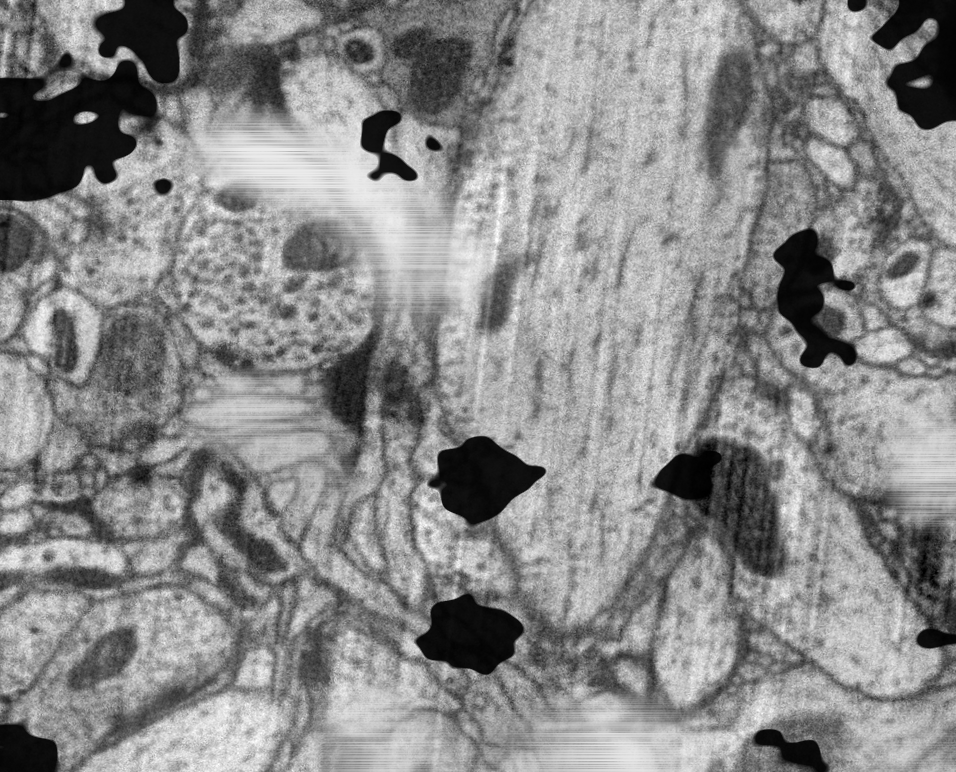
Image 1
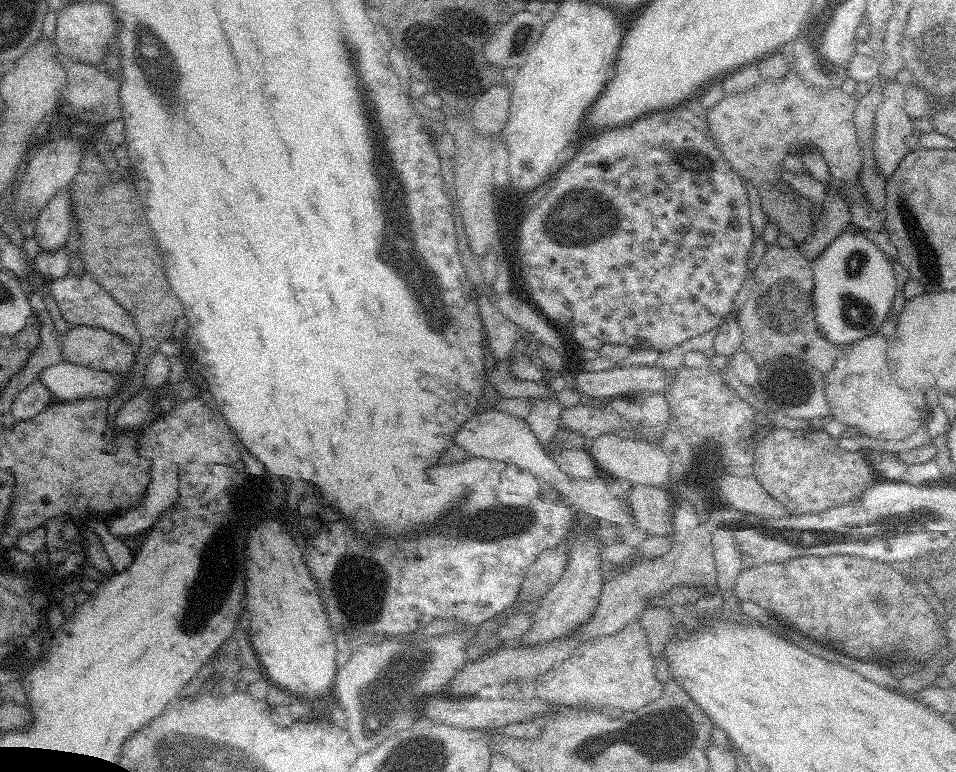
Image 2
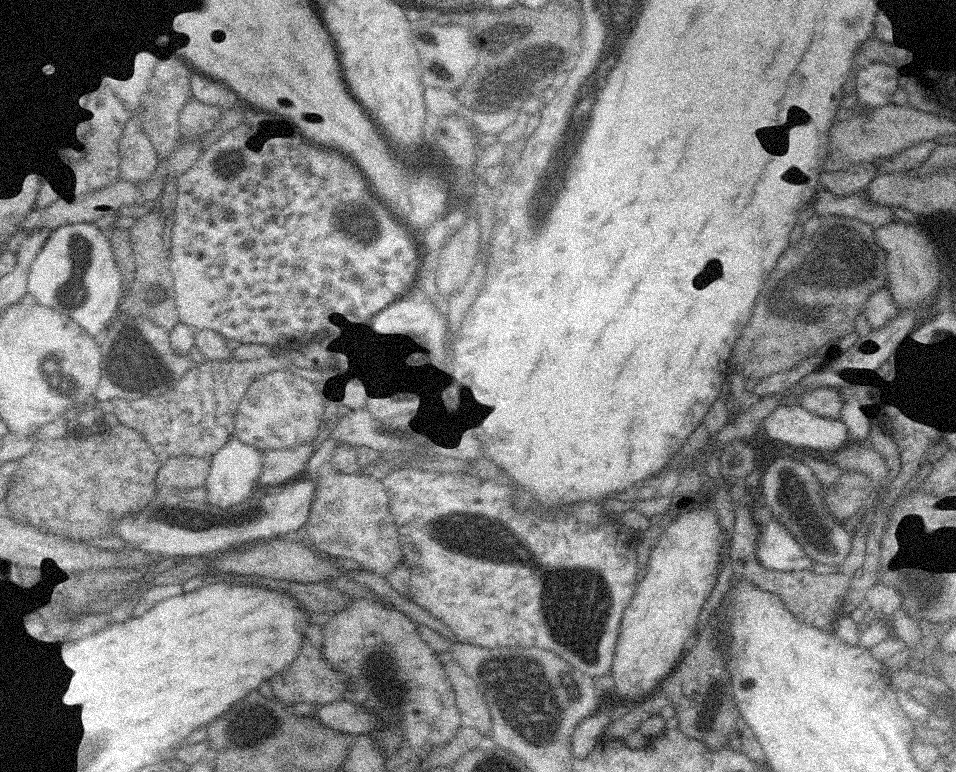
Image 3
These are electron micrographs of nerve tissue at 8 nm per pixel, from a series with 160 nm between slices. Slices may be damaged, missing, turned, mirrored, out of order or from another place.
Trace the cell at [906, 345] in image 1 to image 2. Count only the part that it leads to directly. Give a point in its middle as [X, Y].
[68, 383]

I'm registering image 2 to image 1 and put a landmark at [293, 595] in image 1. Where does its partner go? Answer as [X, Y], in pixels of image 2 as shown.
[693, 573]

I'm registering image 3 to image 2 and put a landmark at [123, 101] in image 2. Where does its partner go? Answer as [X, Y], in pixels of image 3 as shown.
[819, 154]

